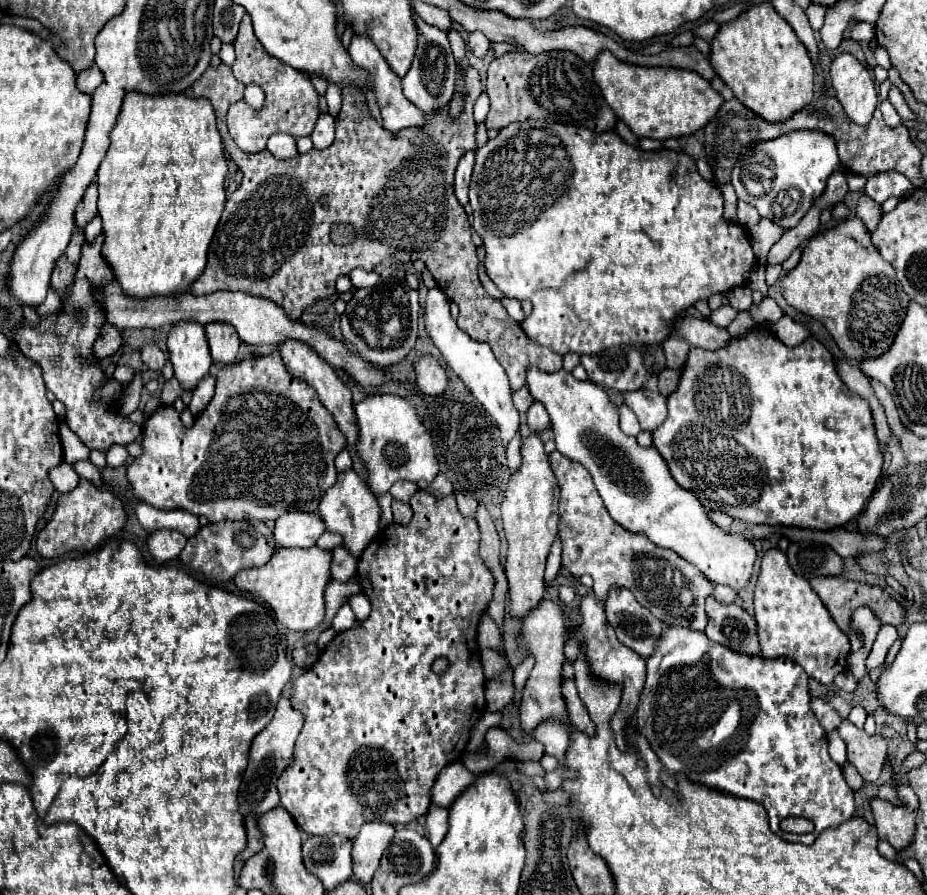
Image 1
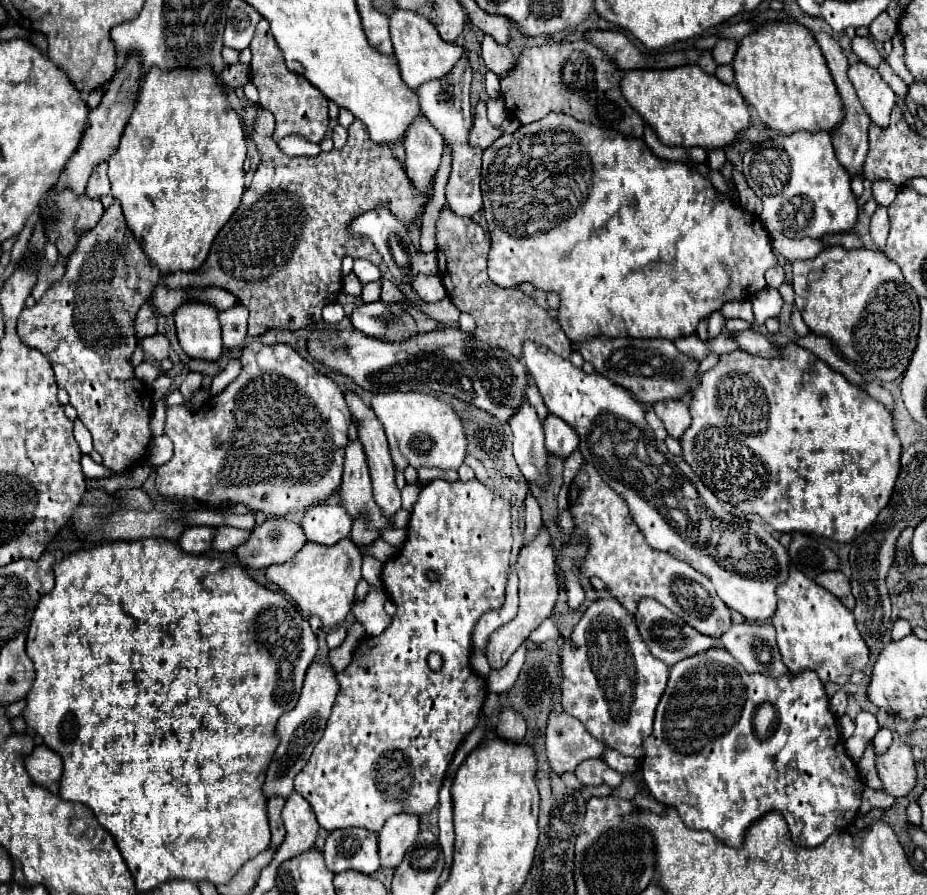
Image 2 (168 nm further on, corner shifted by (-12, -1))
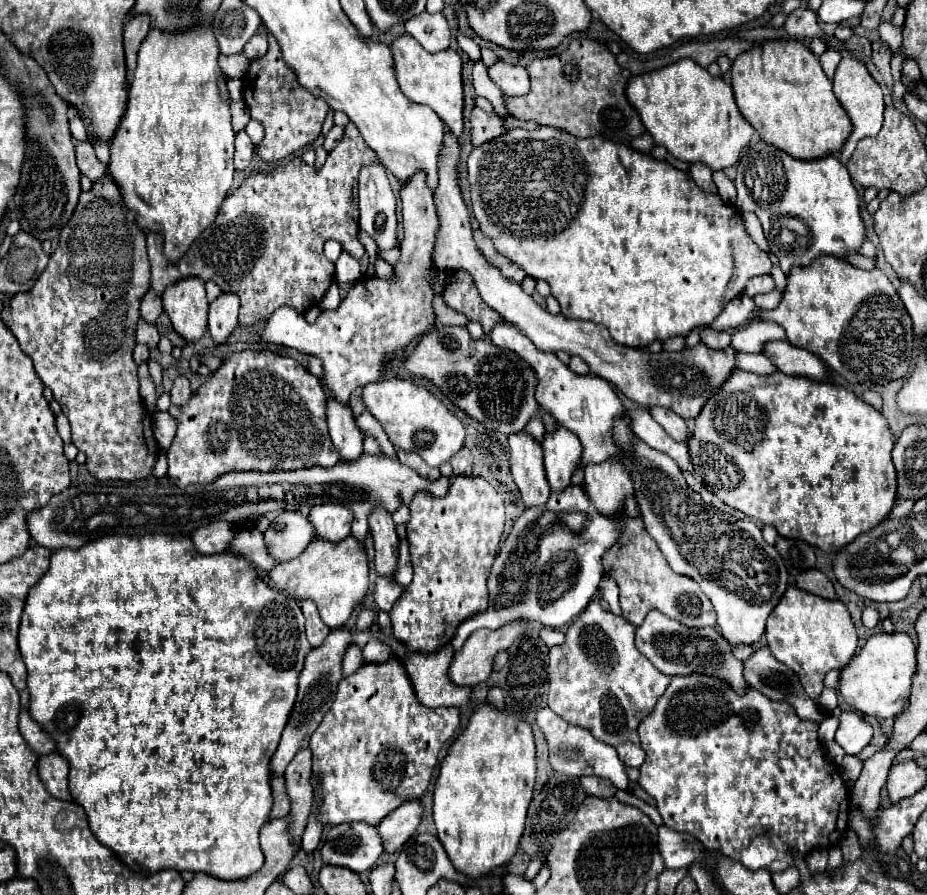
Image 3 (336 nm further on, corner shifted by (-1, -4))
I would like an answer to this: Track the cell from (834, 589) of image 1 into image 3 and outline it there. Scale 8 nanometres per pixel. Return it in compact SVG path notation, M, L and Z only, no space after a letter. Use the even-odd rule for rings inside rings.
M807 570L803 572L795 584L805 590L805 592L811 592L811 594L817 594L821 598L827 598L827 600L835 600L837 594L833 590L833 584L829 582L829 578L821 572L821 570Z

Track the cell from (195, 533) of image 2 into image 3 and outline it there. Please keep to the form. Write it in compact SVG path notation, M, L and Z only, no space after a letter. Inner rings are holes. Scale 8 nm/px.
M213 522L209 526L197 528L191 534L191 540L199 554L219 554L227 550L227 542L235 530L237 526L227 526L227 522Z

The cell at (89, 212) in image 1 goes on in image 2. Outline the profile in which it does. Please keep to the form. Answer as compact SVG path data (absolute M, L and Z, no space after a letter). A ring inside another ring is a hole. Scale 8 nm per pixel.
M102 161L94 169L94 175L90 175L90 183L86 187L86 193L90 197L102 197L102 195L106 195L110 191L110 181L108 181L106 169L108 169L108 165L106 165L106 161Z

